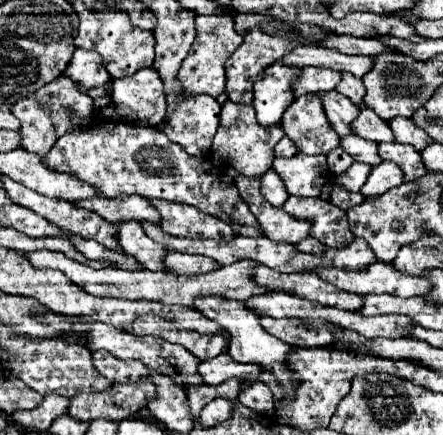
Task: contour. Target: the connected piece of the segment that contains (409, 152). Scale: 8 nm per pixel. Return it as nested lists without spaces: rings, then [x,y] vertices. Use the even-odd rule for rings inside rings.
[[[381,142],[379,146],[379,156],[381,160],[393,160],[395,164],[401,166],[405,180],[407,178],[419,178],[419,174],[427,174],[419,152],[413,146],[399,144],[399,142]]]

